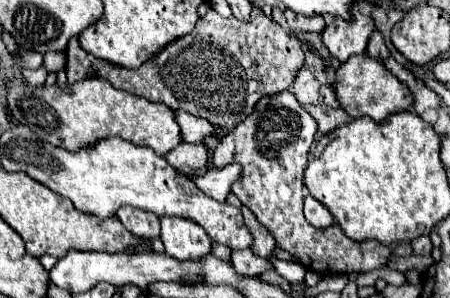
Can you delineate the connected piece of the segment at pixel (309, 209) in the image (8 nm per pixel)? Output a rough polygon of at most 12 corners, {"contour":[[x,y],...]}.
{"contour":[[304,197],[304,217],[316,229],[334,225],[330,211],[314,197]]}

